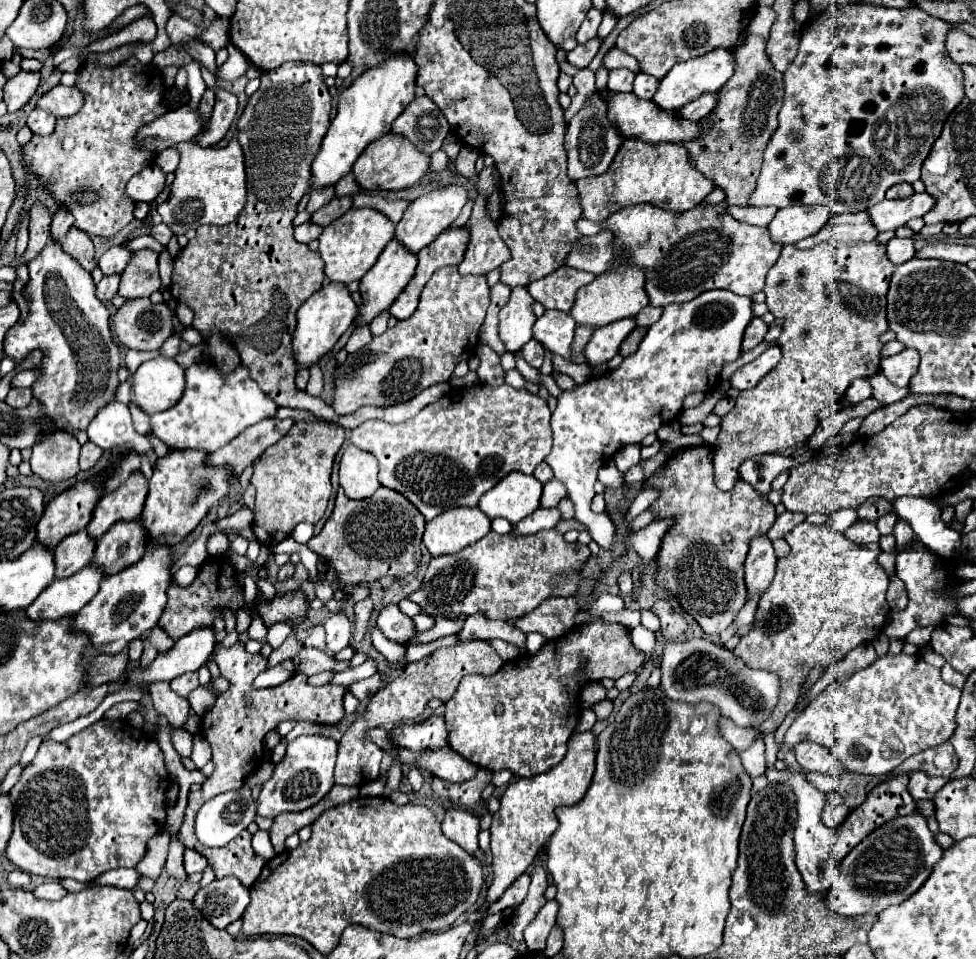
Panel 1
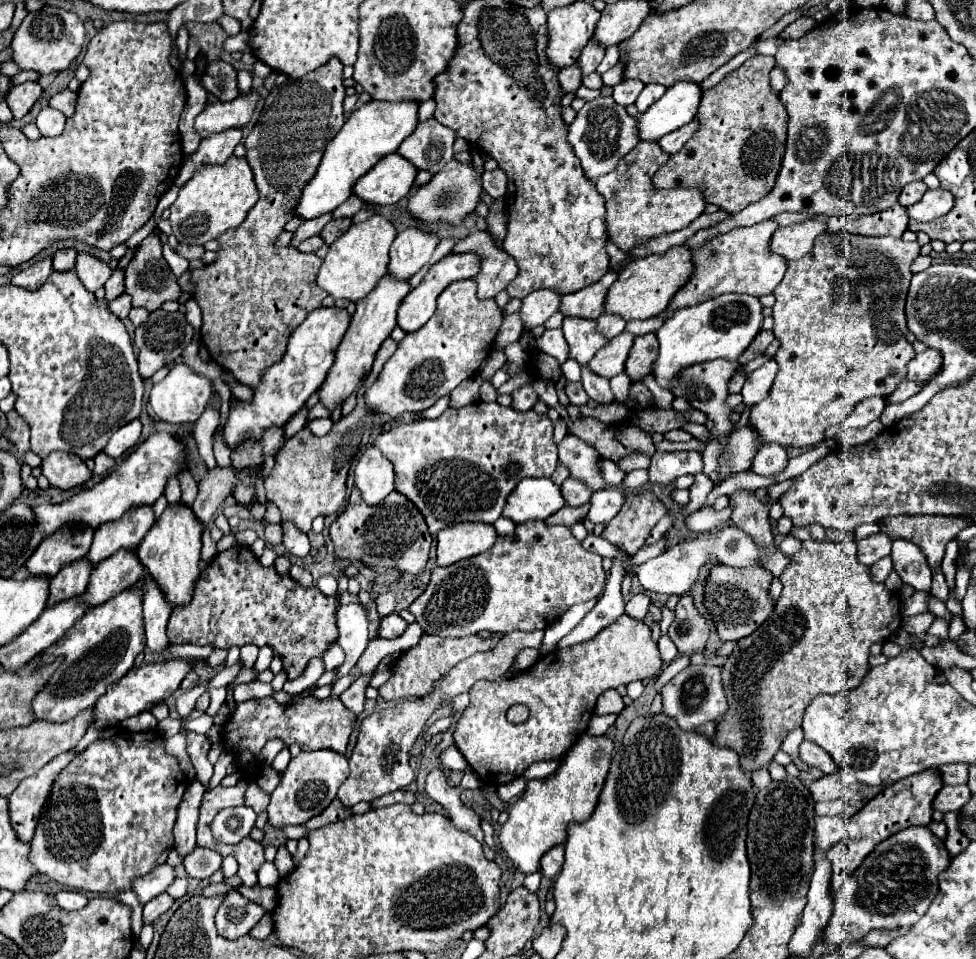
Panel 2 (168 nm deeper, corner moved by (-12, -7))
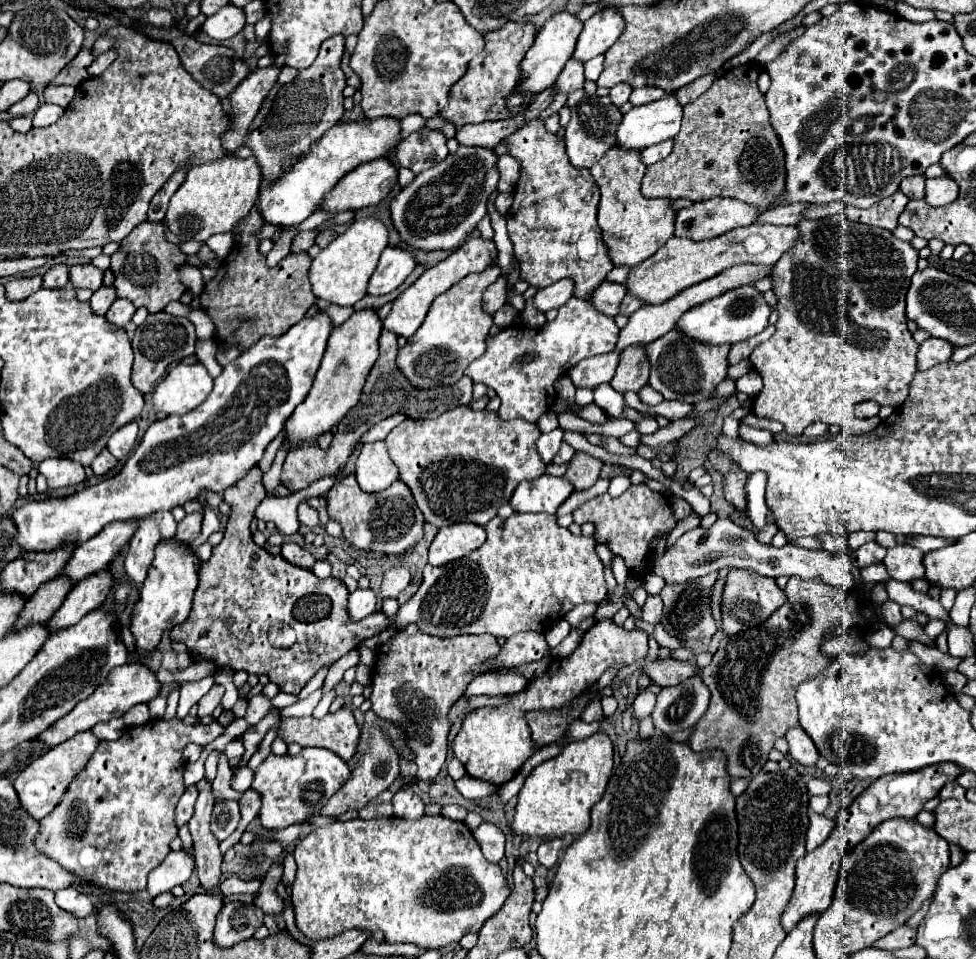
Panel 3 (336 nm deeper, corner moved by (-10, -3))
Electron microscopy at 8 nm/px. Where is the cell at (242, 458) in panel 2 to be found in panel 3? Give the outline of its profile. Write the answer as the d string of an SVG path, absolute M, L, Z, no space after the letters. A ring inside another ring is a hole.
M252 466L242 480L238 480L236 484L224 490L224 502L232 506L230 522L224 530L224 540L212 550L212 558L200 564L200 572L198 572L200 582L196 588L192 612L182 624L170 630L170 640L184 642L188 646L188 652L198 660L204 660L204 658L216 660L218 666L246 670L248 674L258 674L258 676L268 674L270 680L278 684L282 692L298 694L322 666L334 664L340 656L356 648L362 642L362 638L376 636L382 630L386 630L390 620L384 612L374 612L366 620L360 620L358 624L354 624L354 620L346 616L348 590L342 582L334 578L320 580L312 572L286 562L282 556L272 556L264 548L256 546L250 534L250 522L254 520L254 510L264 500L264 496L266 496L266 490L262 486L260 466ZM276 622L288 622L296 630L298 638L290 648L274 648L268 642L268 630Z

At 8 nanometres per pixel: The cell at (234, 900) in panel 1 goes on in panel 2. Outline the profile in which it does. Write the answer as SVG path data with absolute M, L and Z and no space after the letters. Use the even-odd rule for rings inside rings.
M232 890L216 914L218 934L228 940L246 936L260 922L264 914L266 910L260 904L254 904Z

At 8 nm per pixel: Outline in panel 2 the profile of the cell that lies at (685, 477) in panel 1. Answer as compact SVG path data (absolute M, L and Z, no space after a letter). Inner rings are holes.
M716 564L712 566L710 578L706 582L704 588L704 604L712 616L712 620L716 622L716 630L718 636L726 642L726 640L740 640L748 634L752 634L774 610L774 600L770 596L770 584L772 584L774 576L770 576L770 572L766 572L760 566L752 566L752 568L730 568L730 566L722 566Z

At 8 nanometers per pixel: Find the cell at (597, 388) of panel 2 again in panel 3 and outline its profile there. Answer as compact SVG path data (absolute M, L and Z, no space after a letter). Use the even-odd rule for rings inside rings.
M598 384L594 388L594 404L598 404L610 418L620 418L624 404L624 398L620 392L616 392L610 384Z

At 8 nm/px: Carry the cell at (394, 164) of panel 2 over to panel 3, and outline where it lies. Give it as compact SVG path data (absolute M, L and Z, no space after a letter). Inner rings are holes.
M378 158L374 162L366 162L346 174L334 186L334 190L330 190L322 208L330 212L342 212L376 206L388 196L396 182L398 168L392 164L392 160Z

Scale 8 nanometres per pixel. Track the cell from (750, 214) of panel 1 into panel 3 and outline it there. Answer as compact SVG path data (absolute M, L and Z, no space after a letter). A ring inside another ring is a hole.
M830 202L830 204L810 204L804 212L802 218L806 220L816 220L816 218L828 218L832 214L838 214L844 210L842 202Z

